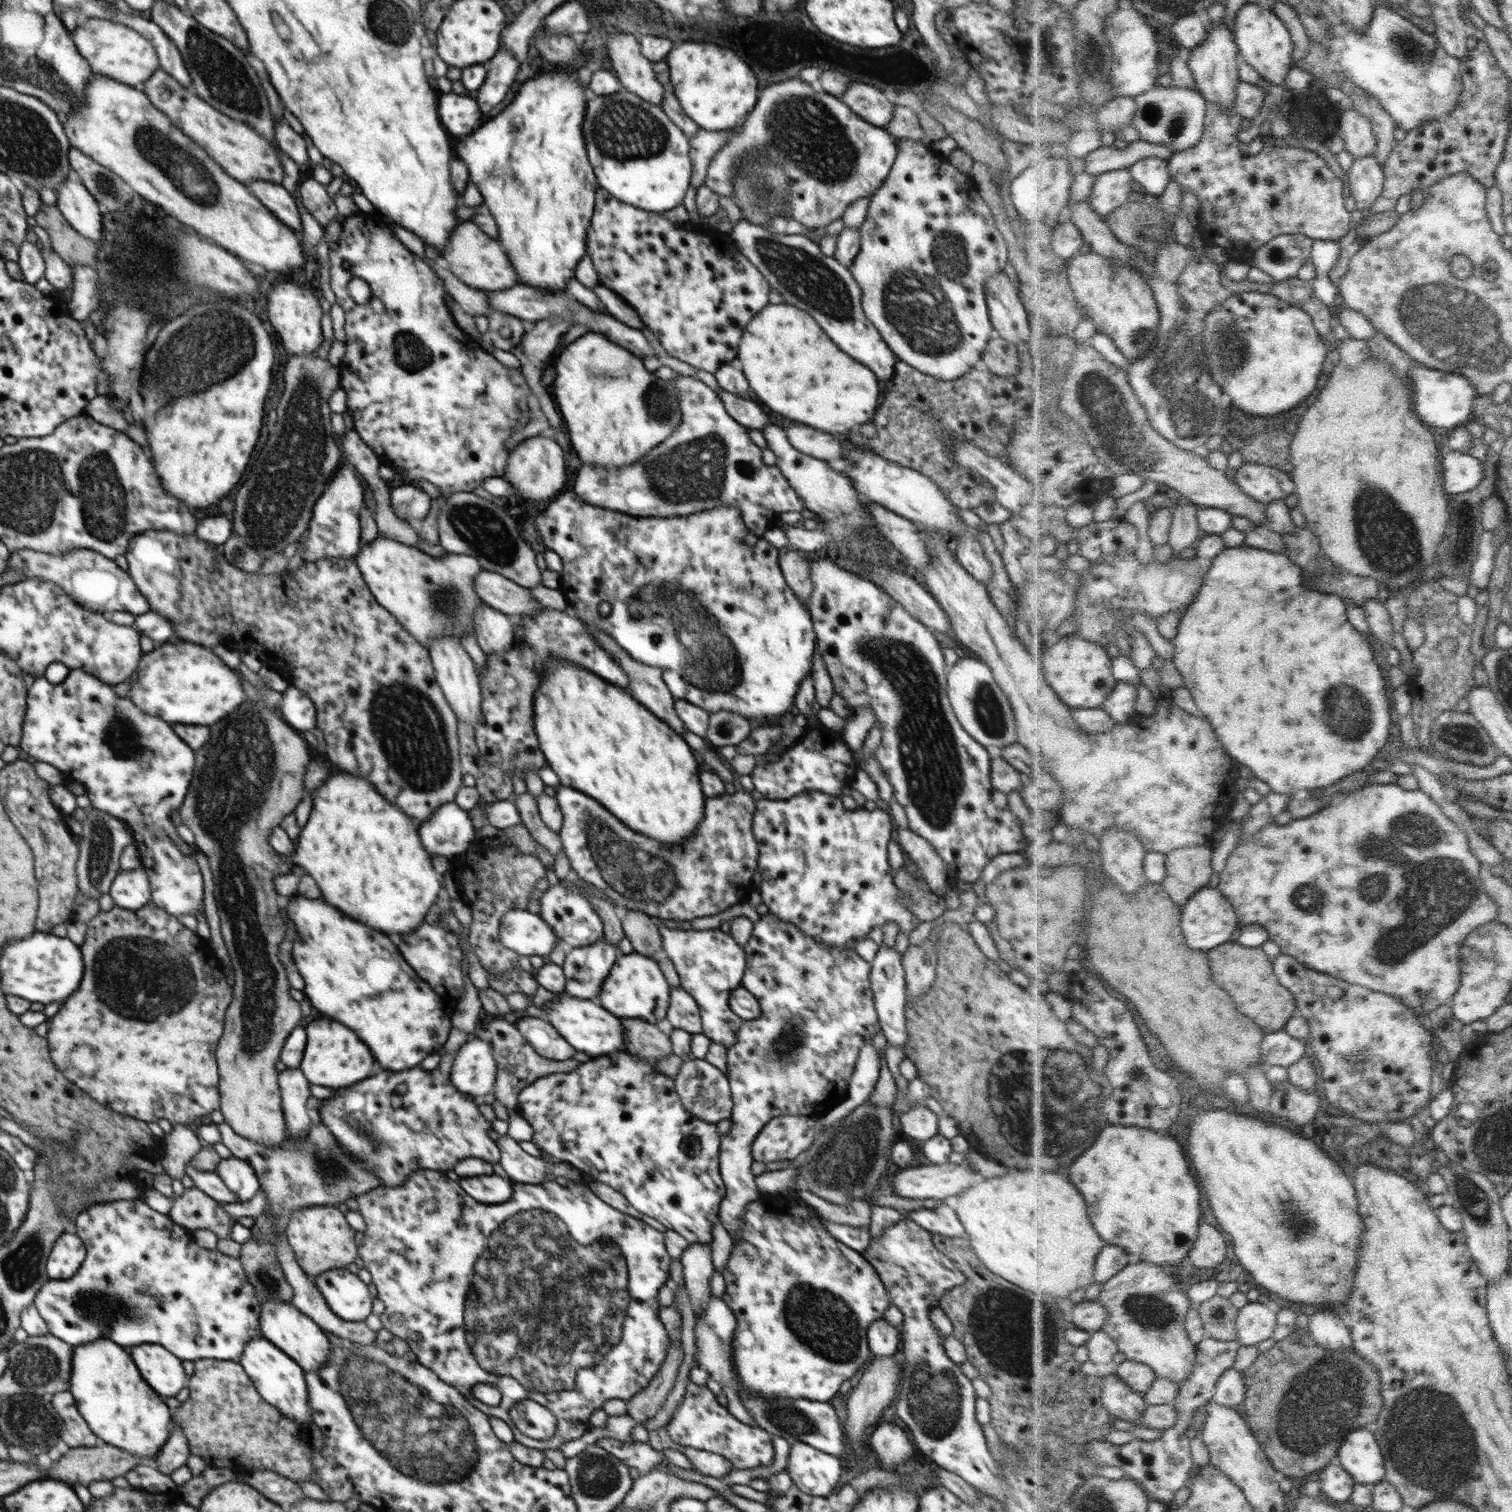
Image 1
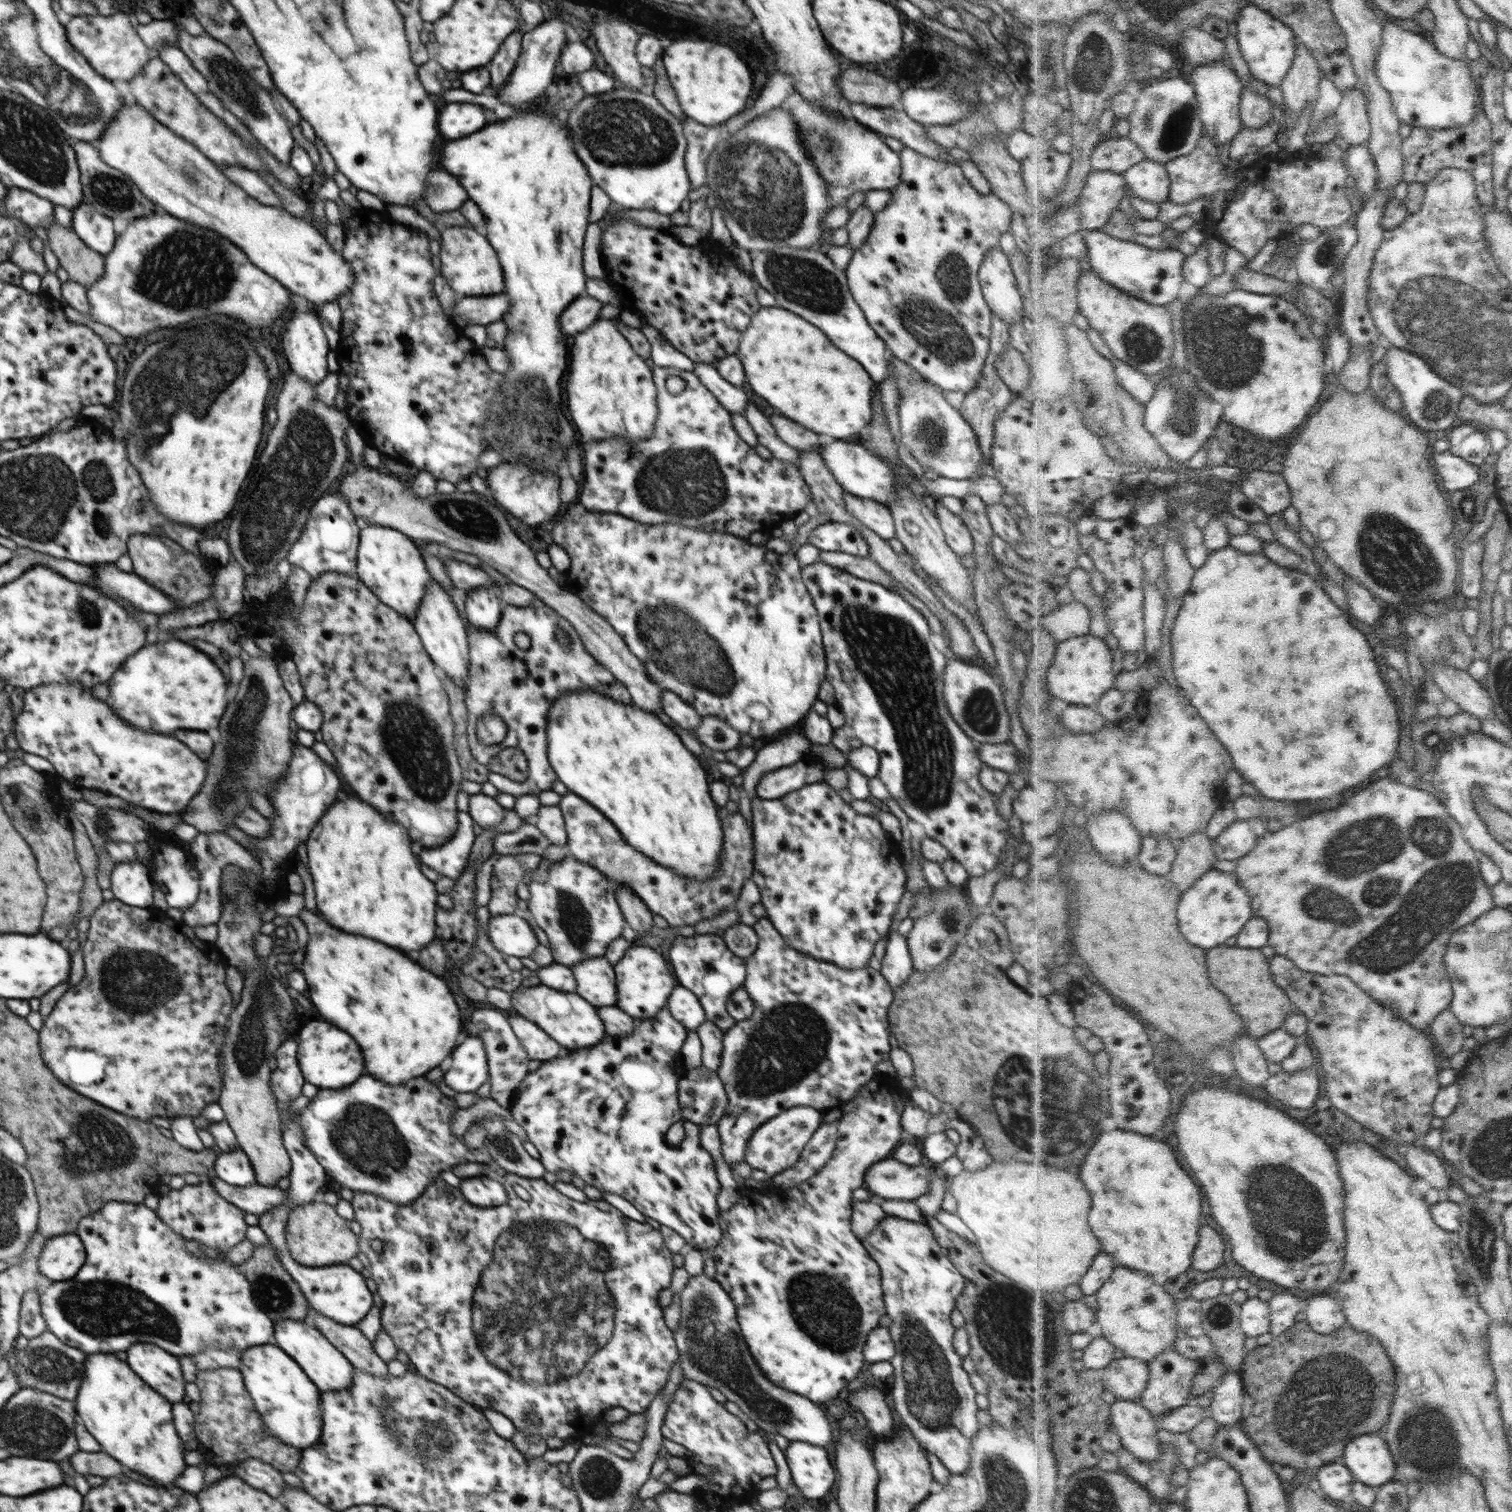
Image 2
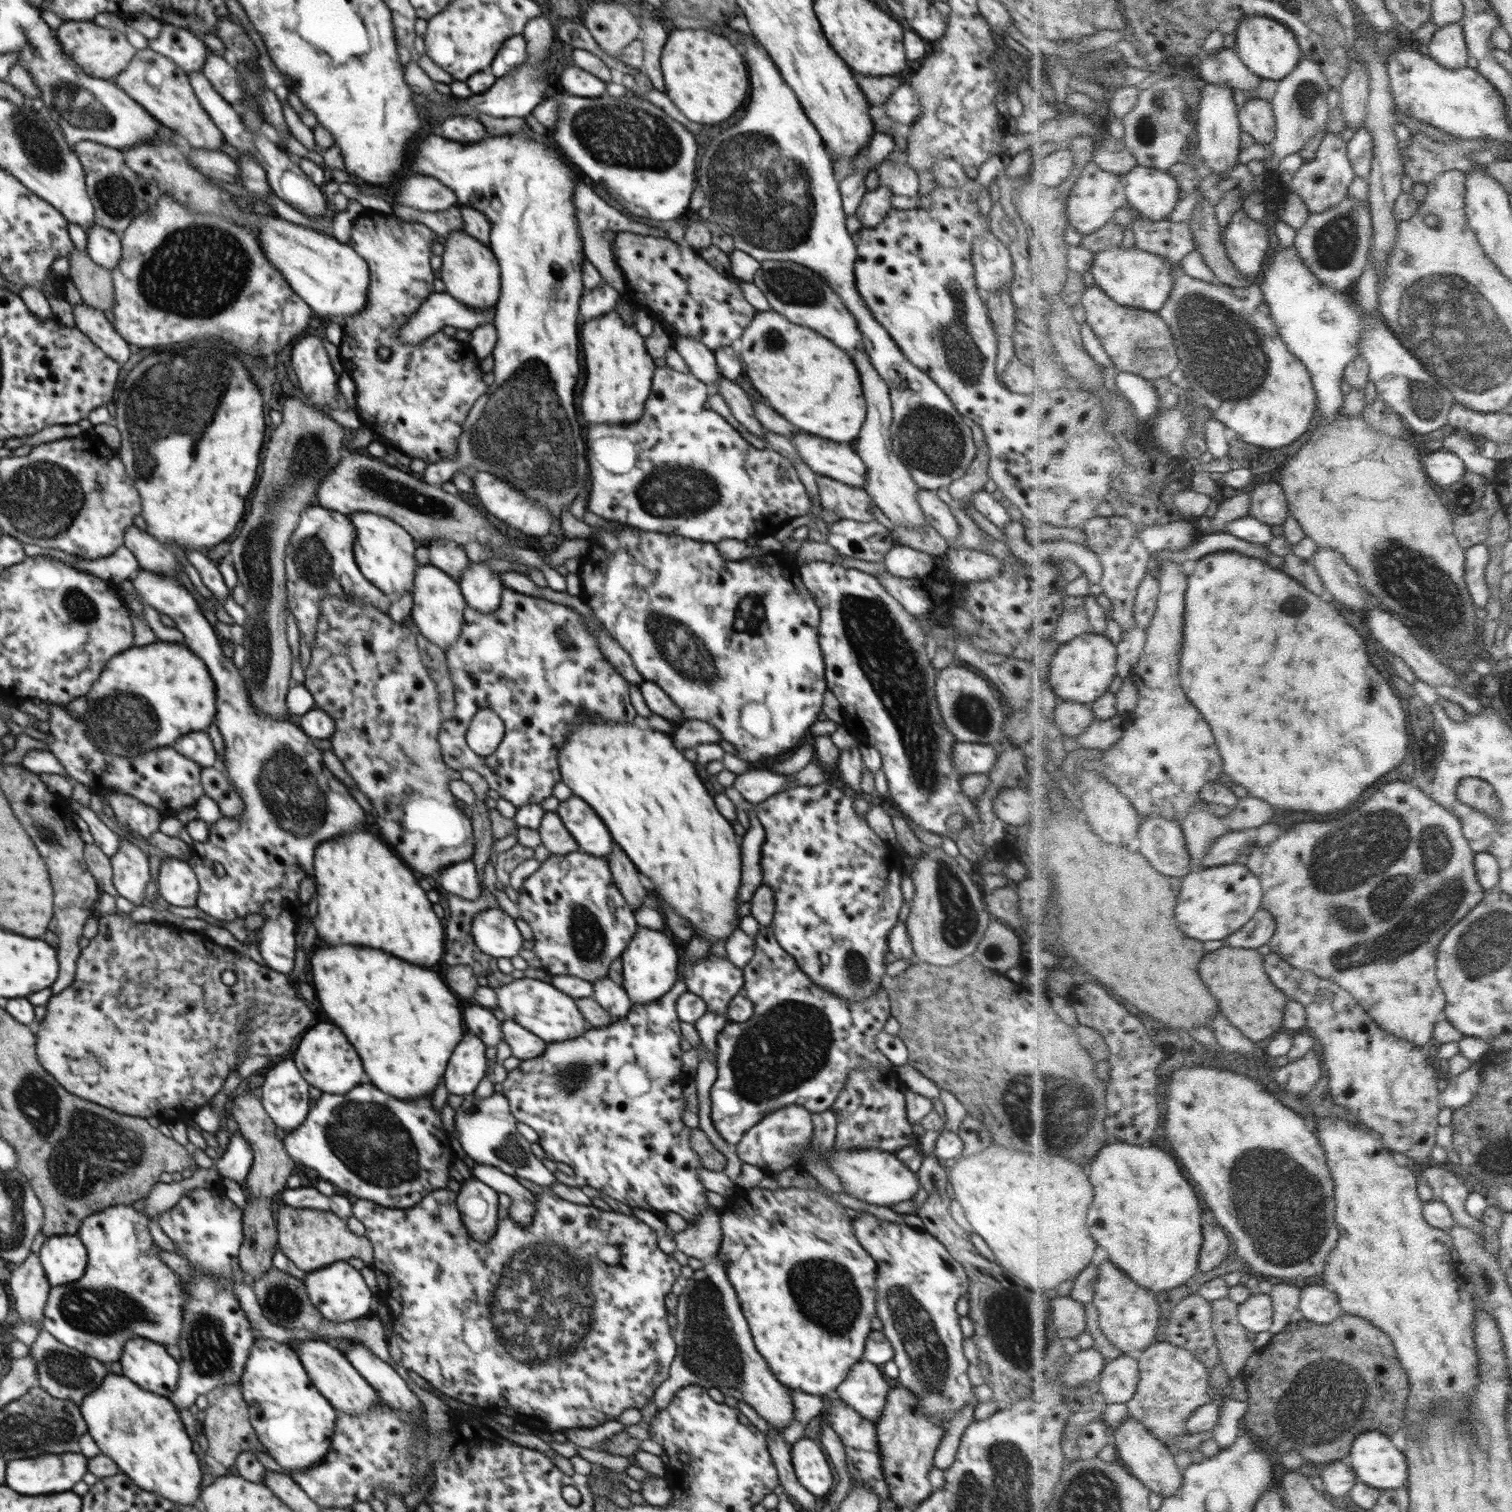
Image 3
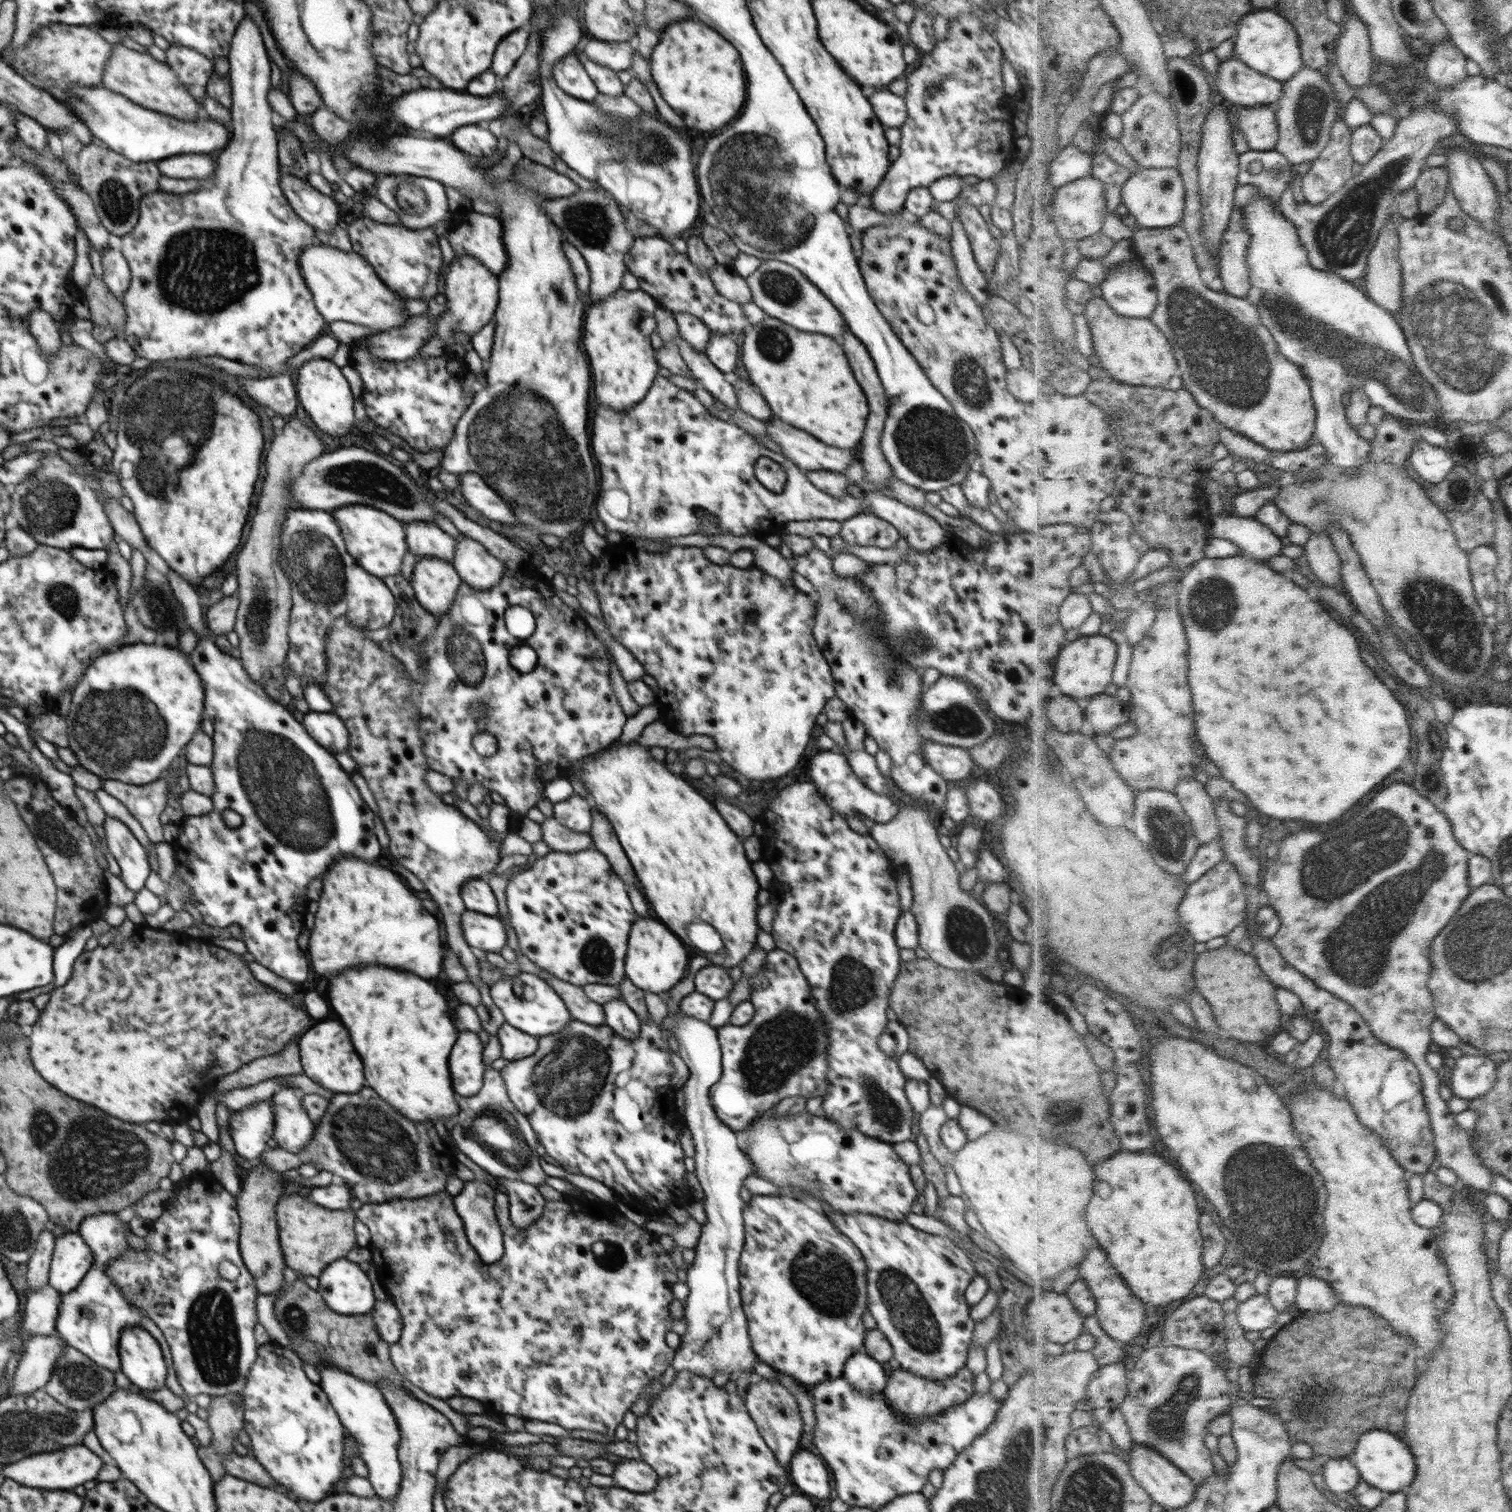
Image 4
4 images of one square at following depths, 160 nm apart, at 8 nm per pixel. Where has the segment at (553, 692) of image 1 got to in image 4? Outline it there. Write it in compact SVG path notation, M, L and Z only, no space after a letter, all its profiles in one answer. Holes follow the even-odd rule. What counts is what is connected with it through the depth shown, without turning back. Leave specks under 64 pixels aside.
M631 741L628 744L612 742L610 746L602 751L589 755L589 759L583 764L583 768L580 769L580 773L576 773L576 778L587 787L589 792L589 799L592 802L592 806L596 807L612 824L615 830L616 837L624 850L624 853L629 858L631 865L634 867L635 873L637 874L638 885L643 891L645 898L649 902L650 910L660 920L664 923L680 940L690 948L694 948L692 941L687 933L687 928L692 923L706 923L710 924L718 934L721 934L721 939L723 940L723 948L717 952L700 952L700 956L708 958L714 965L723 965L728 967L728 969L734 967L736 964L741 964L747 959L747 956L753 952L753 948L757 946L756 936L758 931L761 930L757 921L757 910L759 909L758 902L756 901L756 895L760 887L756 881L756 876L752 871L751 862L748 860L743 848L743 840L740 839L733 830L727 825L727 822L722 818L722 815L718 812L714 803L708 801L704 795L698 793L694 787L690 786L684 778L683 774L676 775L672 774L667 769L667 764L665 761L656 762L648 754L650 748L642 747L638 741Z

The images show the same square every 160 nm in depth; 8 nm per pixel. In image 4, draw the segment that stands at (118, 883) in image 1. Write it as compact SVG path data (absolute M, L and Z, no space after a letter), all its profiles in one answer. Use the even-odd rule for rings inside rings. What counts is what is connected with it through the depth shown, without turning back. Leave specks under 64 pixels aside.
M106 815L102 827L106 832L109 852L120 867L118 877L130 890L134 892L142 890L151 871L147 850L140 845L121 820Z

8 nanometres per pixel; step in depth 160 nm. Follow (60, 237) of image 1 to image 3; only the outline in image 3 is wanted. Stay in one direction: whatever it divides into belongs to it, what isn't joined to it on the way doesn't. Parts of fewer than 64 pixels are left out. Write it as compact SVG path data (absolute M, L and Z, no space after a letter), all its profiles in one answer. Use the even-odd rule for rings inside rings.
M76 248L68 255L68 261L68 276L80 291L82 301L96 310L113 310L116 300L112 272L94 263L87 252Z

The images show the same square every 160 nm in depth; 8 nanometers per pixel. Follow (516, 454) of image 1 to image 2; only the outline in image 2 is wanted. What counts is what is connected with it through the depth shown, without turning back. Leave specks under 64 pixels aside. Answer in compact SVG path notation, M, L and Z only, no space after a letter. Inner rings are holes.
M499 464L484 472L489 492L492 492L494 500L508 510L509 514L516 516L530 526L538 526L542 522L552 522L562 513L560 500L560 480L550 470L544 474L534 474L526 466L514 466L514 464Z

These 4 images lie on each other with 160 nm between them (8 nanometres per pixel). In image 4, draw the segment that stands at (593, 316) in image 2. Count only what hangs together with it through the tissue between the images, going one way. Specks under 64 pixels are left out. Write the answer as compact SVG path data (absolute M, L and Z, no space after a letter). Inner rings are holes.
M602 185L595 189L580 189L579 193L559 198L546 199L543 211L564 235L564 241L572 244L583 256L589 267L591 284L587 296L590 304L604 300L622 289L622 276L627 267L624 257L634 242L634 234L626 228L622 206Z

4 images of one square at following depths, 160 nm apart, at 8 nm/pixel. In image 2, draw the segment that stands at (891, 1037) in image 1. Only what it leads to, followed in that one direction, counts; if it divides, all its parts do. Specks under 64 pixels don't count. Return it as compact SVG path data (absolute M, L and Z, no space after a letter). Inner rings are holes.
M898 931L887 935L886 953L881 961L881 973L890 990L898 990L908 981L908 976L913 972L914 965L908 948L907 938Z

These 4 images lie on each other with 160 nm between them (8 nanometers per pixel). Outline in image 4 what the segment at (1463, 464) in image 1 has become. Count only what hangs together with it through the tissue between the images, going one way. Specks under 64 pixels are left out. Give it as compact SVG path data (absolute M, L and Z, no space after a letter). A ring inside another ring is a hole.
M1426 440L1414 445L1410 460L1420 476L1435 485L1444 482L1458 465L1450 450L1430 444Z

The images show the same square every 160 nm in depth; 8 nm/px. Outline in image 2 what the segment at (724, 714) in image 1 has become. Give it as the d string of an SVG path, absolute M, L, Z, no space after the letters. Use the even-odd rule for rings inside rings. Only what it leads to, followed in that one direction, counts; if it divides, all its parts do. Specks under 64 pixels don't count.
M702 717L700 726L692 731L706 750L727 752L738 748L741 735L726 721L717 717Z

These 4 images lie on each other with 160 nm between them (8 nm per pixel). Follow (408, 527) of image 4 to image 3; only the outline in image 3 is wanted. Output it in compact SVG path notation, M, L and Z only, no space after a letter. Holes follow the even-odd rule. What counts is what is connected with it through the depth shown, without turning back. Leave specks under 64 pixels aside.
M430 541L425 544L429 552L430 565L436 566L459 582L461 574L470 562L464 548L454 541Z

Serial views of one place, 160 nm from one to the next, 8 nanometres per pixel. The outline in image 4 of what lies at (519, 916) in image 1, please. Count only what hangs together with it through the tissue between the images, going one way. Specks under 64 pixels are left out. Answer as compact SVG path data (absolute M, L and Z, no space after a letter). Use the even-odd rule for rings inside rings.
M465 909L461 916L461 929L466 944L484 954L499 953L507 944L508 936L504 925L498 914L488 916L482 912Z

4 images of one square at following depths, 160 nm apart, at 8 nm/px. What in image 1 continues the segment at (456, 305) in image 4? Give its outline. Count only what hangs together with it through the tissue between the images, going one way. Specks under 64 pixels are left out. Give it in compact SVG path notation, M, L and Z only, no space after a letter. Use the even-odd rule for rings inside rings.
M470 220L458 224L458 228L452 232L441 261L458 280L477 290L504 291L518 285L517 272L512 267L508 254L504 253L504 248L500 245L499 240L488 237L476 223L472 223Z

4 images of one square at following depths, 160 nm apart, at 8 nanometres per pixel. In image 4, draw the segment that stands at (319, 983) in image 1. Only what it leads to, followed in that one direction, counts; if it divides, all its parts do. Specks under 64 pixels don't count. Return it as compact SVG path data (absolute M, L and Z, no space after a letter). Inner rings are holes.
M368 966L332 978L328 990L332 1010L350 1030L352 1044L364 1062L366 1084L412 1122L455 1118L460 1107L454 1099L448 1056L459 1031L438 988L408 972Z

